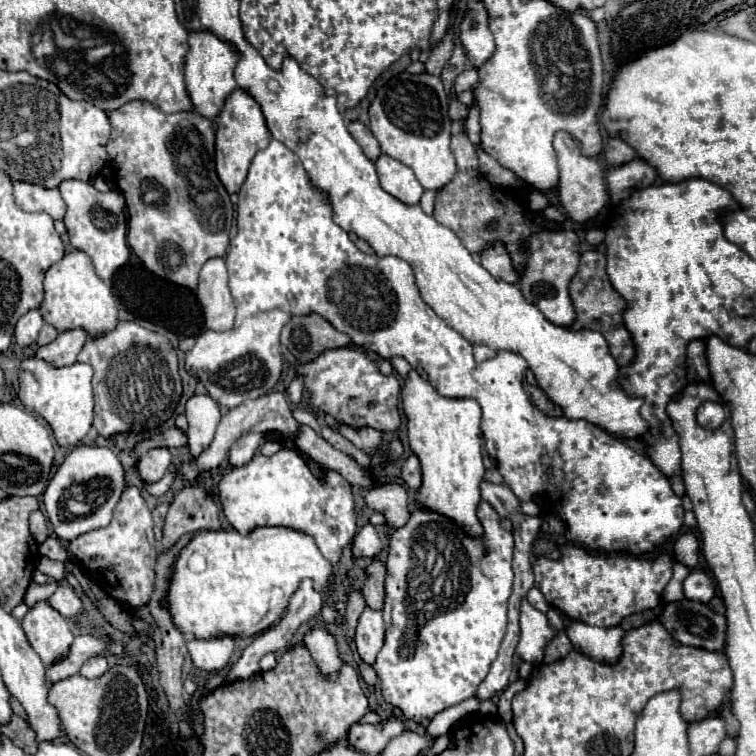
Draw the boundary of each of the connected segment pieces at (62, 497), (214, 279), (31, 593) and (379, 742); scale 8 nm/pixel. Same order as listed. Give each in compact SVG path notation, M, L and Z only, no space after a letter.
M78 446L56 470L48 488L44 490L46 514L52 522L56 536L64 542L78 538L84 532L108 526L112 510L124 490L124 468L110 448Z
M222 258L208 260L200 270L198 300L204 310L204 322L214 332L234 326L234 300L228 290L228 272Z
M51 582L47 584L36 584L31 583L26 591L24 602L27 604L28 607L33 607L38 601L46 600L49 598L58 587L58 583Z
M390 716L386 722L380 724L354 724L348 732L348 742L364 752L364 754L380 754L386 744L404 732L404 724L400 718Z

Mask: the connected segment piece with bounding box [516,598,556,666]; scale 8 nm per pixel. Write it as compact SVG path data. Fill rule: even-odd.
M526 598L522 600L522 612L520 612L520 642L516 646L516 654L530 662L530 664L540 664L544 658L544 650L548 642L556 638L556 630L548 626L546 614L534 610Z

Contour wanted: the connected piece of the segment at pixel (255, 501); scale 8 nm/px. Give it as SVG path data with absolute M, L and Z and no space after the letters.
M282 448L272 456L254 454L250 464L224 474L218 490L226 520L240 534L256 526L290 526L314 536L320 552L332 564L338 564L342 548L356 536L352 486L338 472L328 472L324 480L314 478L296 450Z

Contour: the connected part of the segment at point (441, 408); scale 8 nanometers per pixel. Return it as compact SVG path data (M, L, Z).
M410 372L402 388L402 404L408 418L408 442L412 452L422 464L422 486L416 490L416 504L428 512L450 516L468 536L482 538L482 524L478 520L478 504L482 502L480 484L484 482L482 464L482 432L480 432L480 406L476 400L452 400L440 396L418 372Z

